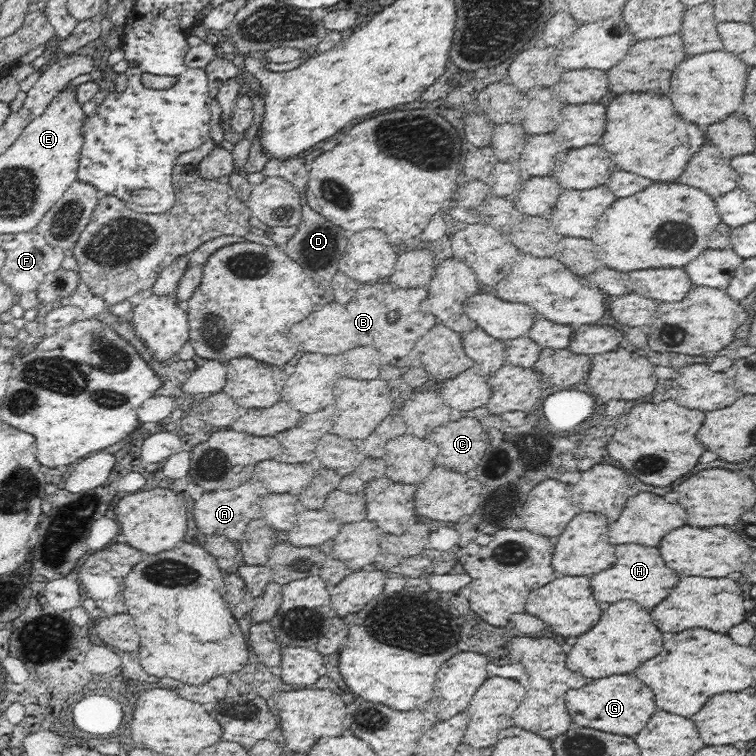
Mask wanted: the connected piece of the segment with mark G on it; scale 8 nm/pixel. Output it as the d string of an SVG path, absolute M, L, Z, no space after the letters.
M616 674L602 680L592 680L588 686L580 690L568 690L566 706L572 720L582 728L596 728L602 732L612 732L620 736L634 736L638 734L648 718L656 712L656 702L652 690L640 682L634 674Z

